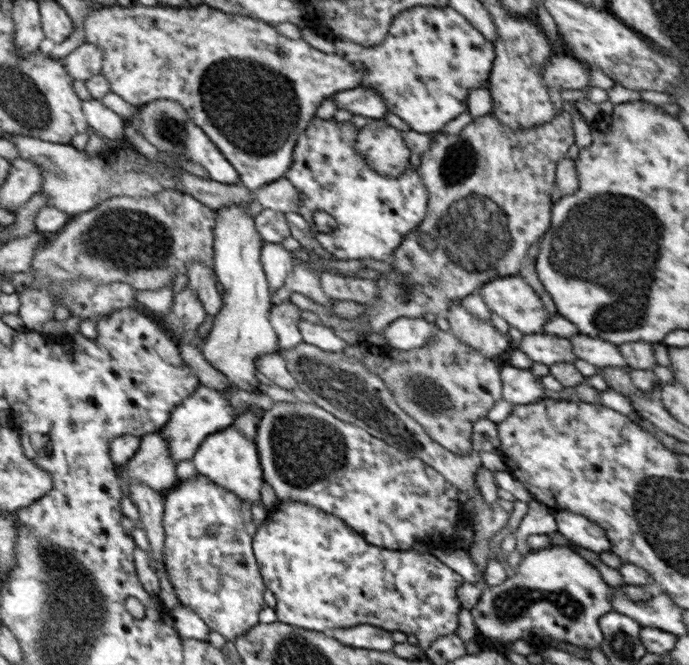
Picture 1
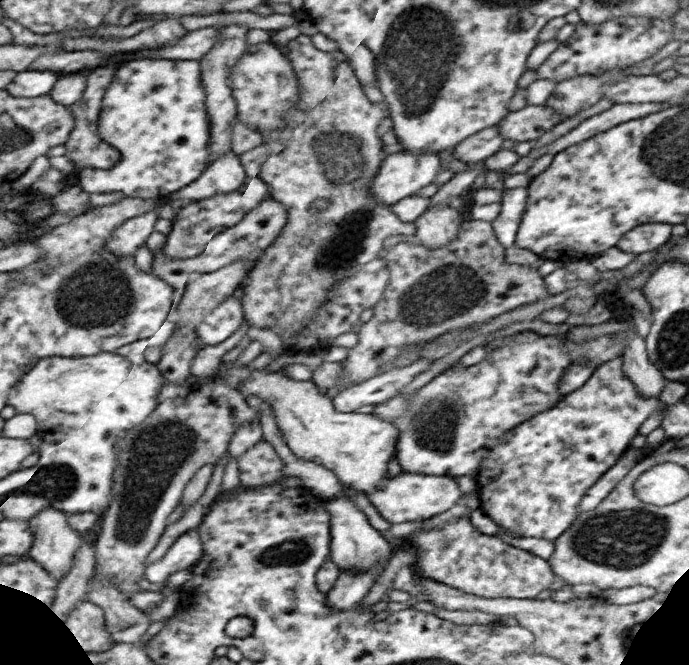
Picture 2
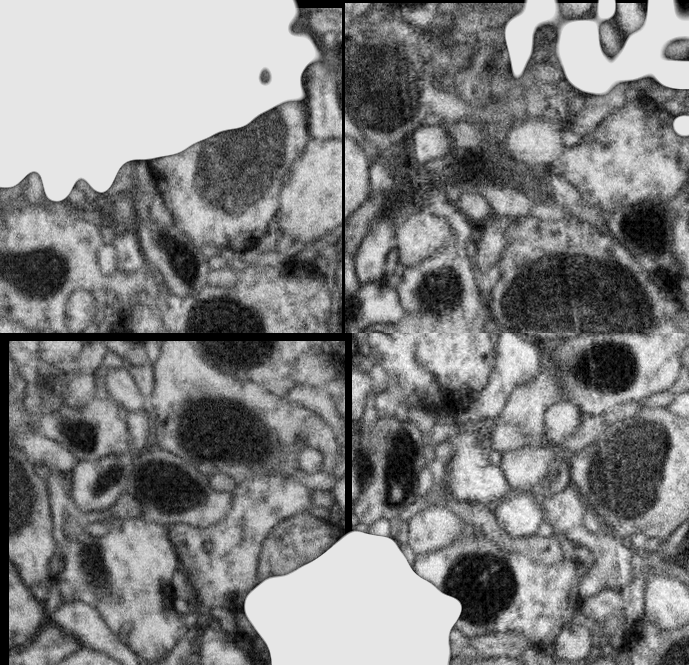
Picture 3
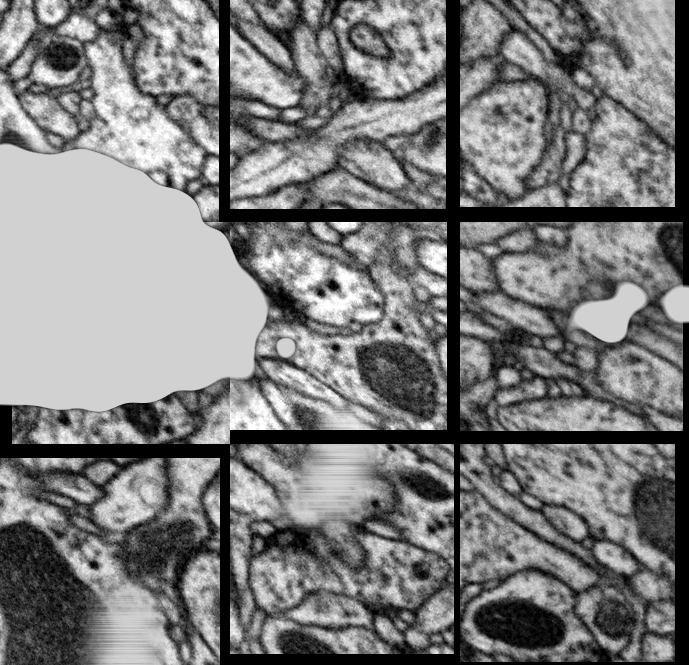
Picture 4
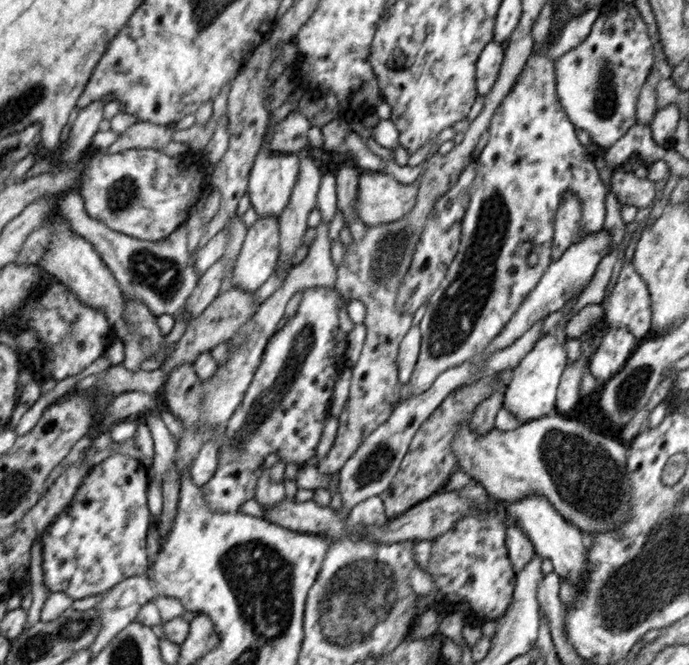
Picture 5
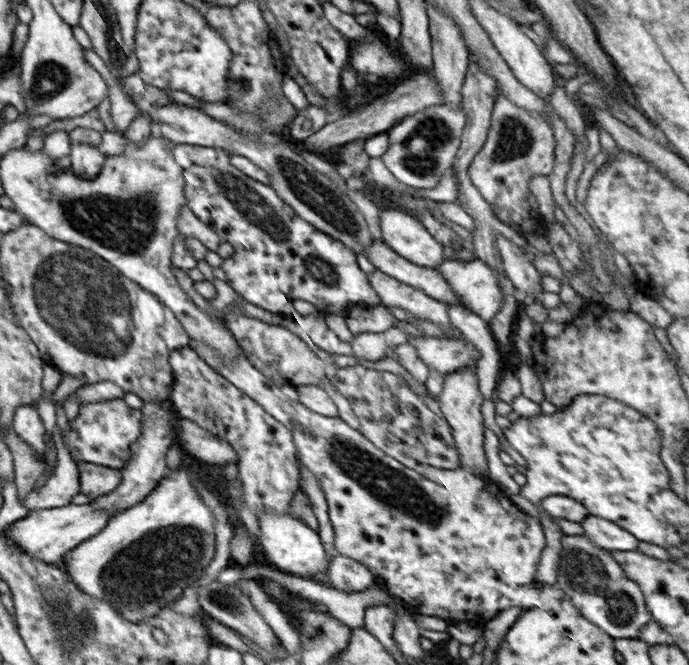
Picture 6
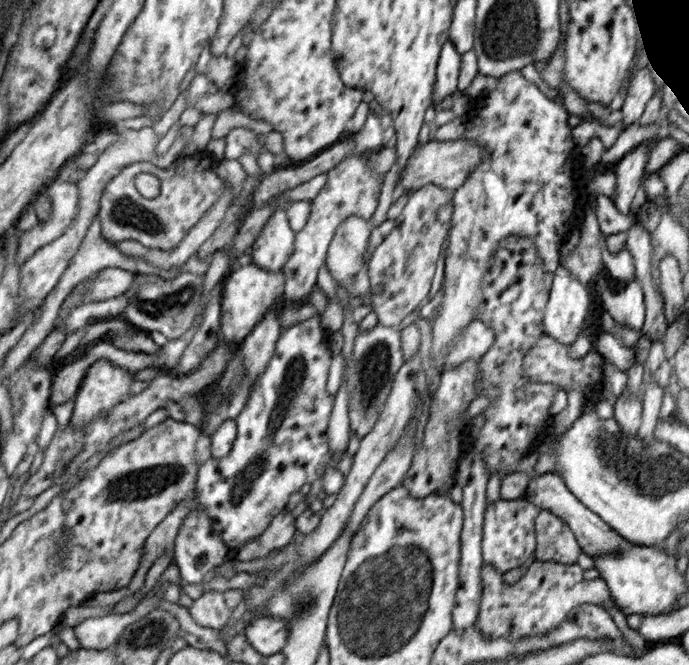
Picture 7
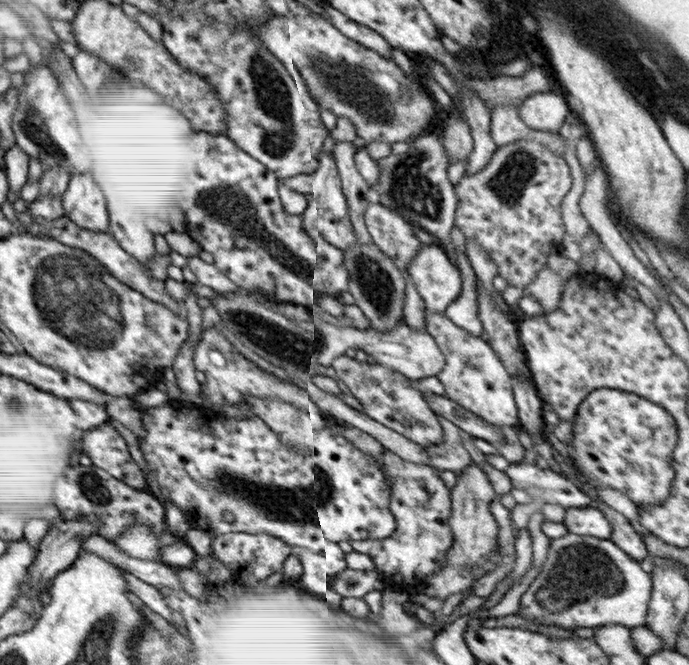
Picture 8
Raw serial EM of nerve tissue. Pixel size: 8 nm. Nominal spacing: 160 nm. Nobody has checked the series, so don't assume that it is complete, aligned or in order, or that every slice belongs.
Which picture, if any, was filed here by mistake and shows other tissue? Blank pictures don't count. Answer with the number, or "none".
3

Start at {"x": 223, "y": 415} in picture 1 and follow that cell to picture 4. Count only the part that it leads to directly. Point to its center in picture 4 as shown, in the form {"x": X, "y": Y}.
{"x": 137, "y": 494}

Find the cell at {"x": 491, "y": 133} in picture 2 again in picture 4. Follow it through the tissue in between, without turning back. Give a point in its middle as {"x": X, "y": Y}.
{"x": 535, "y": 321}

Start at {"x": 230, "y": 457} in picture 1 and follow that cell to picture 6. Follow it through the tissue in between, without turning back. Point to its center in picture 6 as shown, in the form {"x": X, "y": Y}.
{"x": 294, "y": 549}

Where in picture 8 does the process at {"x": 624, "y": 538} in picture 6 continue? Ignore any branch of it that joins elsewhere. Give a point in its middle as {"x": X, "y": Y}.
{"x": 588, "y": 521}

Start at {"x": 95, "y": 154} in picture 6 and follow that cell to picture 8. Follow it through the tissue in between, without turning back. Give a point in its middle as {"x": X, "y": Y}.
{"x": 84, "y": 203}

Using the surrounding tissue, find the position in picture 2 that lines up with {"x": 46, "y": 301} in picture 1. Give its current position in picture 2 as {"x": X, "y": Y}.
{"x": 159, "y": 554}

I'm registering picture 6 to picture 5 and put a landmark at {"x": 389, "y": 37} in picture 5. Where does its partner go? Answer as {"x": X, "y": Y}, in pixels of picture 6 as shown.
{"x": 619, "y": 420}

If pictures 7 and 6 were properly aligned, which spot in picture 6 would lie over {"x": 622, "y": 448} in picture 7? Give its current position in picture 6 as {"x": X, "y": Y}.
{"x": 160, "y": 575}

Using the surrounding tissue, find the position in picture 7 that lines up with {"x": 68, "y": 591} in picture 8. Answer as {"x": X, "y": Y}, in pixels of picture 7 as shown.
{"x": 665, "y": 524}

